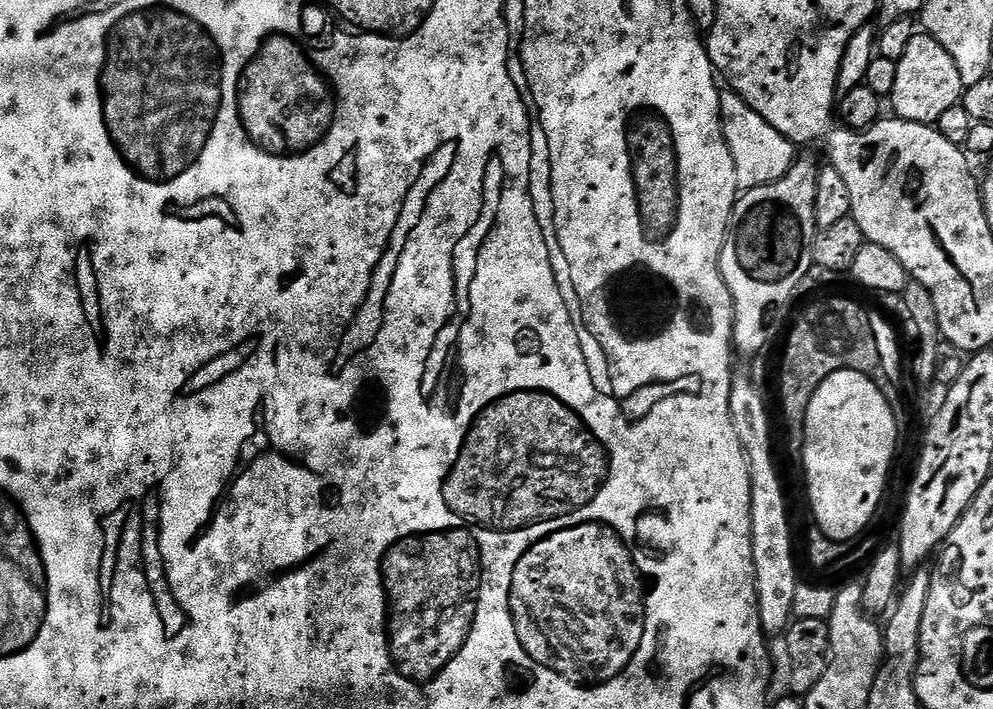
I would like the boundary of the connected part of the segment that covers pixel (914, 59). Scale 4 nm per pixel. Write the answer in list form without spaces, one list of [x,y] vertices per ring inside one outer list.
[[[917,34],[912,38],[910,46],[906,46],[906,54],[896,61],[896,69],[898,70],[898,82],[894,82],[890,103],[892,103],[893,110],[896,111],[893,113],[899,119],[935,125],[936,120],[942,118],[942,114],[946,114],[946,110],[950,110],[950,106],[959,104],[964,99],[966,89],[962,82],[962,74],[958,72],[958,66],[954,66],[954,58],[950,58],[946,46],[942,46],[932,36]]]

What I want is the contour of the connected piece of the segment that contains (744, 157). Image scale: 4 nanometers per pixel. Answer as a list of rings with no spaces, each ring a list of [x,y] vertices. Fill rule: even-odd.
[[[724,90],[720,94],[720,121],[724,137],[734,158],[736,187],[740,190],[757,188],[778,182],[787,174],[798,159],[797,145],[787,140],[762,114],[755,112],[742,97],[734,91]]]

